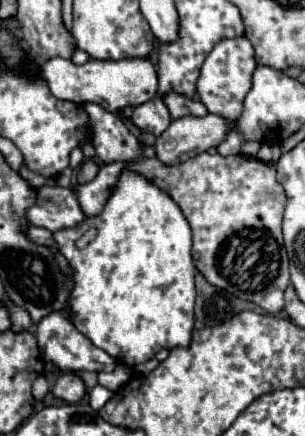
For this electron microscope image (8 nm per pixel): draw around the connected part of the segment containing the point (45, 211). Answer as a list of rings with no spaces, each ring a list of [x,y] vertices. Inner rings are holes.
[[[41,187],[37,203],[29,209],[27,219],[31,225],[45,227],[49,231],[77,227],[87,219],[77,193],[65,187]]]

